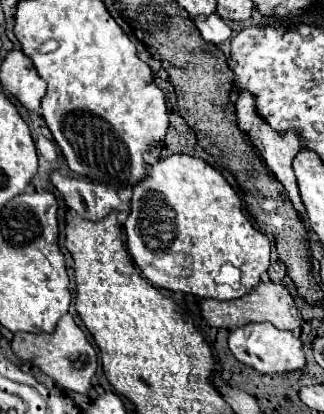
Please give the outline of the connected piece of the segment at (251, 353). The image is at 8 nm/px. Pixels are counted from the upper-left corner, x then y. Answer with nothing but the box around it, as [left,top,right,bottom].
[228,323,306,373]

